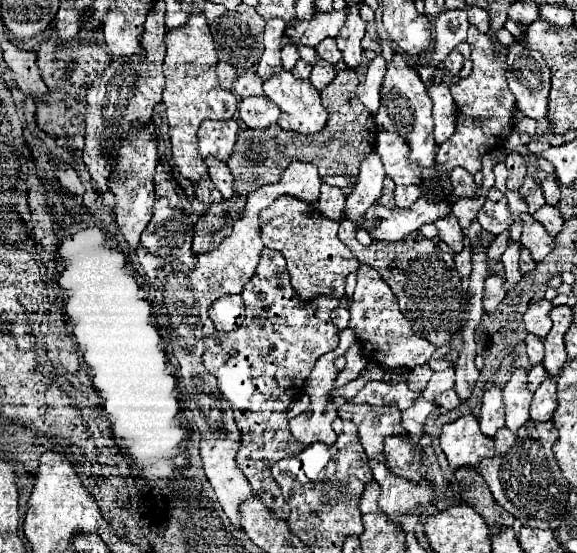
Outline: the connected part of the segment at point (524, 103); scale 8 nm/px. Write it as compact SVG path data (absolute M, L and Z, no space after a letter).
M524 43L508 47L508 85L516 97L516 107L532 119L546 117L548 91L550 91L550 69L536 49L532 51Z

